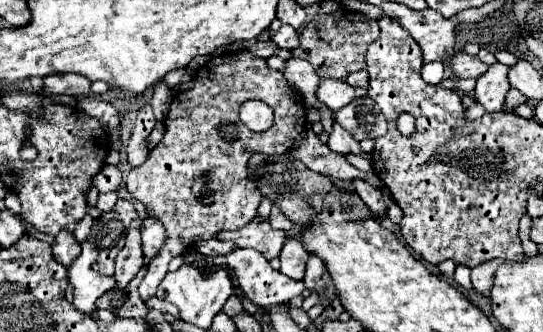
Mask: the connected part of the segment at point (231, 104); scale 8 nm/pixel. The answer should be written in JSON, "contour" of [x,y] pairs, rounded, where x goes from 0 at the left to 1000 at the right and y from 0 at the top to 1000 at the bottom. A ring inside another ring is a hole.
{"contour":[[[459,154],[418,160],[400,172],[396,202],[378,202],[370,214],[378,214],[378,232],[359,232],[359,250],[344,280],[330,280],[319,292],[311,346],[304,358],[304,413],[293,431],[293,443],[274,461],[271,485],[260,503],[241,509],[230,533],[234,575],[249,599],[256,599],[278,636],[278,648],[300,672],[308,696],[304,738],[278,780],[271,828],[256,858],[260,901],[274,901],[285,889],[293,846],[308,828],[311,786],[333,768],[348,738],[355,738],[366,720],[392,720],[411,690],[444,690],[473,648],[481,581],[473,581],[473,557],[466,557],[466,545],[455,533],[455,479],[466,461],[529,461],[540,443],[543,413],[565,383],[565,328],[558,316],[558,298],[547,280],[540,286],[540,268],[525,244],[521,220],[499,208],[488,178],[470,172]],[[459,298],[477,298],[506,334],[506,377],[495,395],[470,401],[444,370],[440,322]]]}

